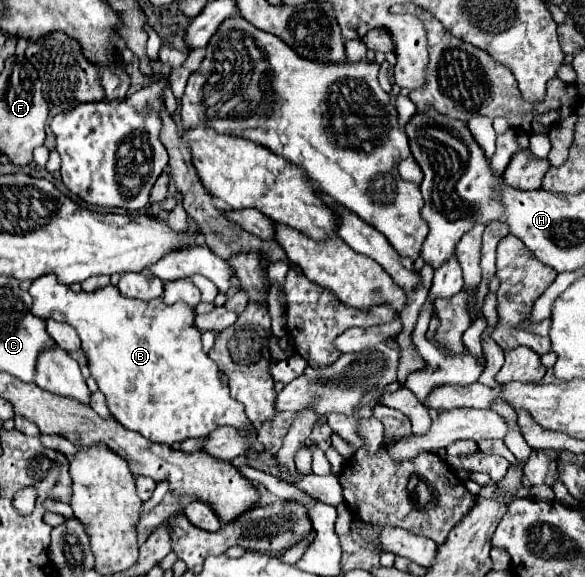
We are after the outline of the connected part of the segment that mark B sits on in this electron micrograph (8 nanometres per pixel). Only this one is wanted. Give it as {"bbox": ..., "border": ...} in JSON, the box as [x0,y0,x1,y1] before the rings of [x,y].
{"bbox":[29,276,265,456],"border":[[[41,276],[35,280],[29,288],[29,294],[33,298],[31,312],[35,316],[67,322],[77,330],[91,376],[95,378],[99,390],[105,394],[111,416],[125,428],[141,432],[145,438],[157,444],[173,444],[187,438],[207,436],[219,426],[231,426],[249,438],[245,452],[247,456],[261,454],[265,450],[263,444],[251,434],[253,426],[245,416],[243,404],[229,396],[229,388],[219,378],[217,364],[203,352],[201,330],[193,324],[195,310],[187,308],[187,304],[177,302],[167,306],[161,302],[161,298],[149,302],[125,298],[111,284],[95,292],[73,292],[69,286],[59,284],[55,276]]]}

